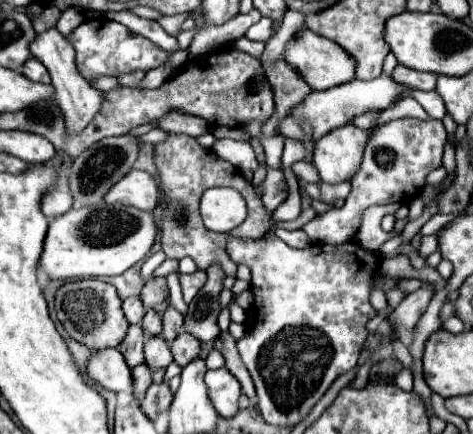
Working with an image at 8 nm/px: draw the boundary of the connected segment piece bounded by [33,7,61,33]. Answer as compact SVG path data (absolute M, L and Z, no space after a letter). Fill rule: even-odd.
M47 7L39 19L33 19L33 27L35 27L35 31L39 33L39 31L45 31L47 27L55 27L59 15L61 15L61 13L55 11L55 7Z

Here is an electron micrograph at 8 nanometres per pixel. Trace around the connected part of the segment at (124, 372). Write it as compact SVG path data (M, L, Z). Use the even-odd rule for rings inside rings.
M119 349L93 351L89 359L89 375L109 391L133 393L131 367L125 363Z

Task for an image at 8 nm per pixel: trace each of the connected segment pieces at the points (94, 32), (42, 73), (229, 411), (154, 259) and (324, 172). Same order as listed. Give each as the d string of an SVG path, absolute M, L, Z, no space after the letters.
M99 17L99 19L87 19L83 21L71 35L67 35L67 41L75 49L75 63L77 71L91 83L99 77L119 77L123 73L133 71L149 71L155 69L169 59L169 51L157 47L153 41L135 35L125 25Z
M29 57L27 63L23 65L23 75L31 81L37 81L37 83L51 83L51 77L49 77L49 71L45 69L45 65L41 61L37 61L35 57Z
M223 367L215 371L207 371L205 383L209 387L209 397L213 407L221 417L233 417L237 413L237 399L241 395L239 381Z
M155 254L144 262L141 268L141 276L144 278L153 277L153 273L159 265L166 259L165 254Z
M347 123L315 141L313 165L323 183L335 185L353 179L361 167L369 131L371 129L359 129L353 123Z

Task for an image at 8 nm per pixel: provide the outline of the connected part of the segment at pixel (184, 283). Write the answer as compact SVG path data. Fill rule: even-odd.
M195 271L191 275L181 275L181 287L183 287L185 303L191 303L191 299L199 293L199 289L205 285L205 281L207 281L205 271Z

